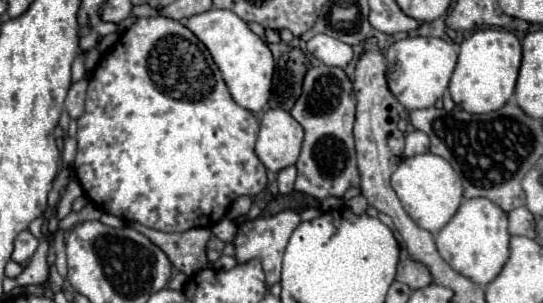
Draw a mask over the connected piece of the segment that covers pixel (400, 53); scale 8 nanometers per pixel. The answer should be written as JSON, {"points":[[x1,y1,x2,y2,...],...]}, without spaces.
{"points":[[407,37,387,49,385,65,389,89,397,97,397,101,409,111,425,109,433,107,437,99,441,99,447,91,451,73,457,65,457,47,435,37]]}

